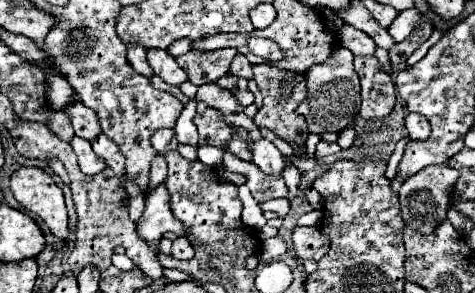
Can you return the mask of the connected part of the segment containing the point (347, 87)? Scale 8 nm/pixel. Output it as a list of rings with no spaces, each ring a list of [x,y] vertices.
[[[337,48],[331,54],[331,60],[317,64],[315,68],[307,70],[307,102],[299,106],[303,112],[309,132],[323,134],[323,132],[339,132],[353,122],[359,114],[359,76],[353,70],[353,54],[345,48]]]

